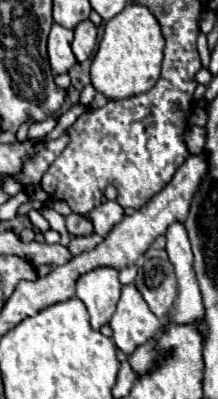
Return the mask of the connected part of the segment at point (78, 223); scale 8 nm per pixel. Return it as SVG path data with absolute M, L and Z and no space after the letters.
M71 214L65 218L67 222L67 230L71 236L75 238L81 238L81 236L89 236L93 232L91 228L91 222L85 218L85 216L79 216L79 214Z

